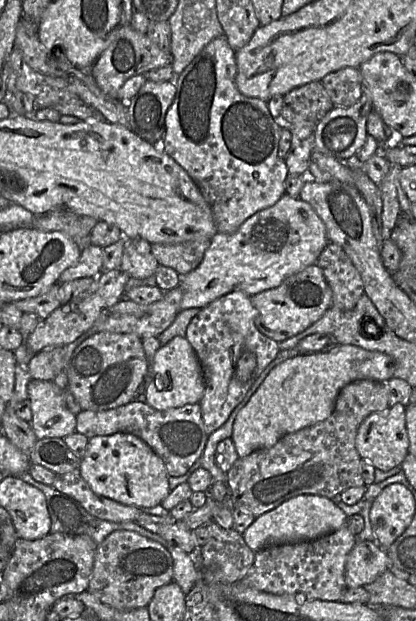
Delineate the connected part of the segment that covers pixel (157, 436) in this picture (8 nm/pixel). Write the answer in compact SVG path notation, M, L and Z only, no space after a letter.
M139 400L109 410L82 410L76 415L76 432L89 439L116 433L135 435L162 459L170 477L182 476L189 470L201 457L208 438L202 421L200 403L159 411Z

